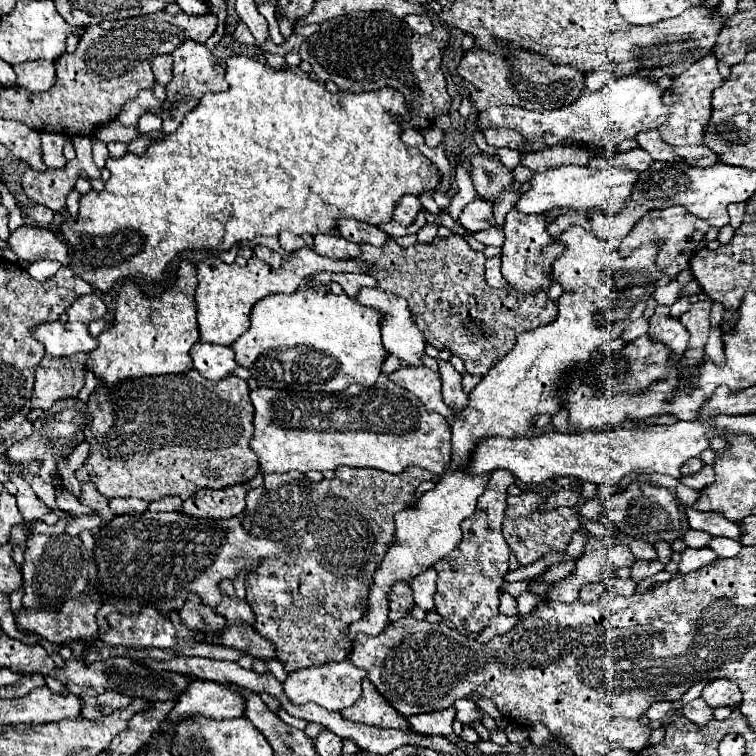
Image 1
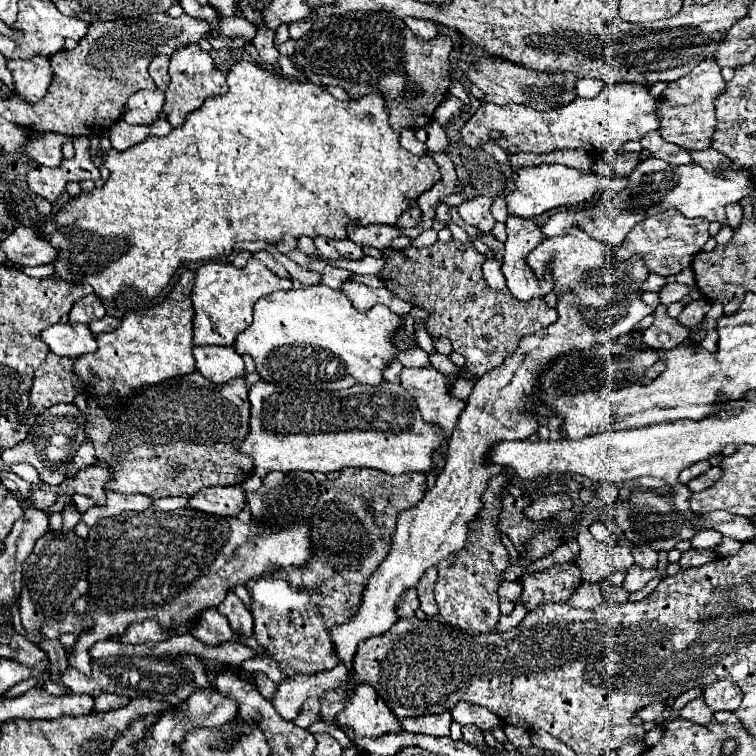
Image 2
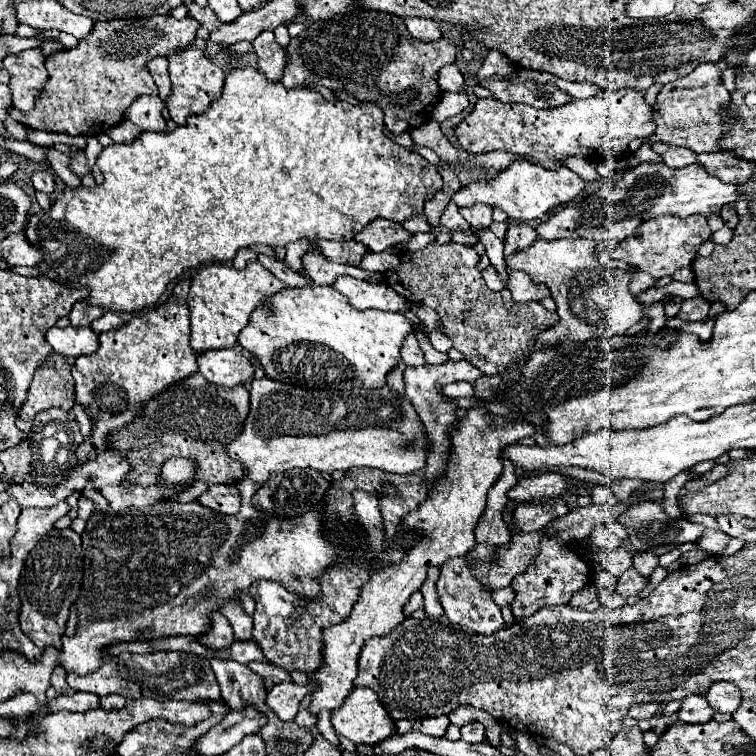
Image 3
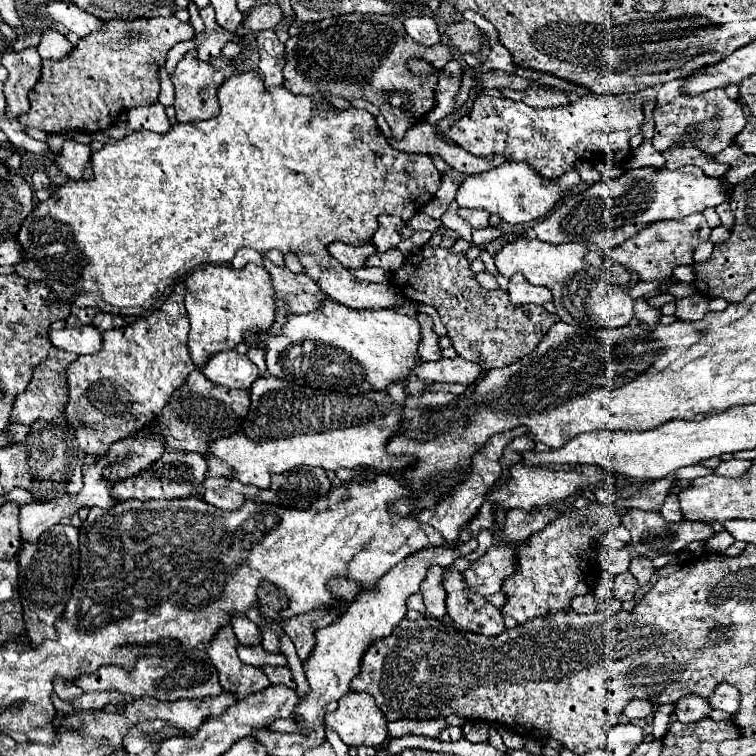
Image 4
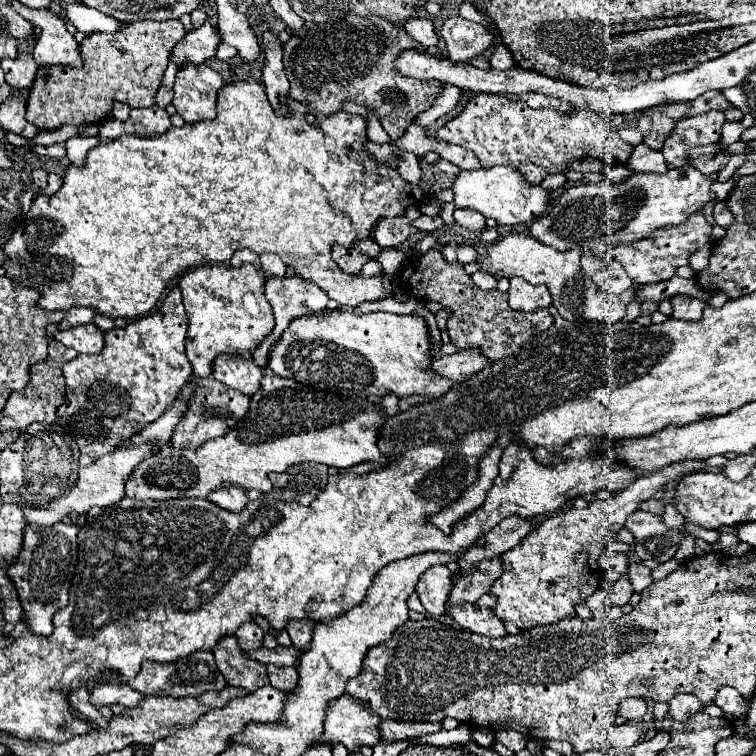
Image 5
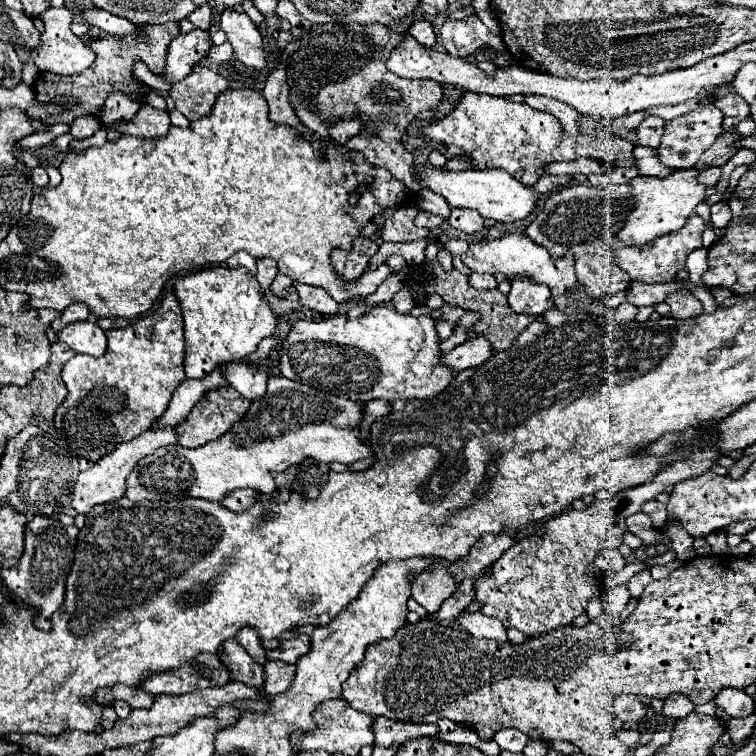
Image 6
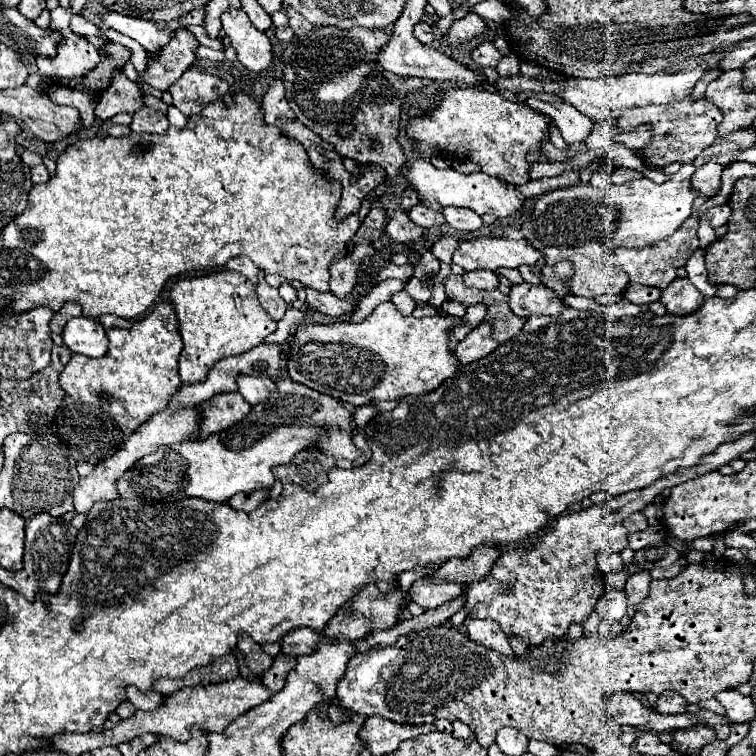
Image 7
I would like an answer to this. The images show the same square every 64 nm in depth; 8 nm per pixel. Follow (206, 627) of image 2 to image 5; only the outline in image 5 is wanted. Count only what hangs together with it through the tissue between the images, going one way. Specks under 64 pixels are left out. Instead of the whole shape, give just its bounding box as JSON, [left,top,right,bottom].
[212,636,268,692]

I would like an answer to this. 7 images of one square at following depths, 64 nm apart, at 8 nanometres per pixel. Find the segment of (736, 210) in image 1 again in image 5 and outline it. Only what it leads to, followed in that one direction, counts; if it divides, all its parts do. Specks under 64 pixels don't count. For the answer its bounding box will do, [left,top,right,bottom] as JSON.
[712,202,732,228]

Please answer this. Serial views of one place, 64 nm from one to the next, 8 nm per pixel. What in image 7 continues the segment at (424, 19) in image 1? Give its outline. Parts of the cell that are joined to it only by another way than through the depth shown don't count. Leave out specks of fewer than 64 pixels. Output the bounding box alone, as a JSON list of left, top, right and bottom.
[414,22,434,44]

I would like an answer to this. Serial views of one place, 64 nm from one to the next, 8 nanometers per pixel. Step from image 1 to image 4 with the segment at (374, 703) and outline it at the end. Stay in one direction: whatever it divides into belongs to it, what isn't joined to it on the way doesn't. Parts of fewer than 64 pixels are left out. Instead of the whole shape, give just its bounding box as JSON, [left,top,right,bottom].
[326,692,388,746]

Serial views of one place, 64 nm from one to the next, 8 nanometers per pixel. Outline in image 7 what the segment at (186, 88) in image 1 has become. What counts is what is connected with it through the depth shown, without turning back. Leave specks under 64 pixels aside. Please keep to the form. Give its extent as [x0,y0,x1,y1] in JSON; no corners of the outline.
[170,68,228,114]

